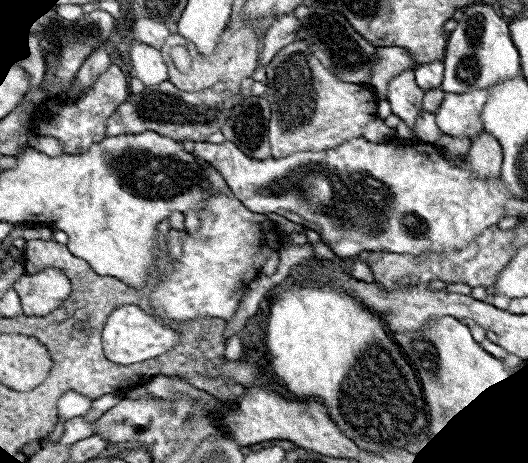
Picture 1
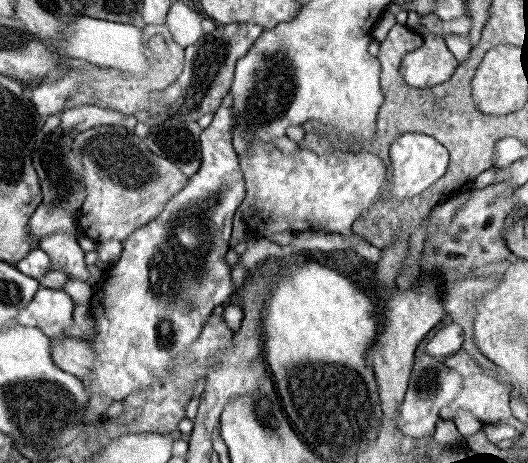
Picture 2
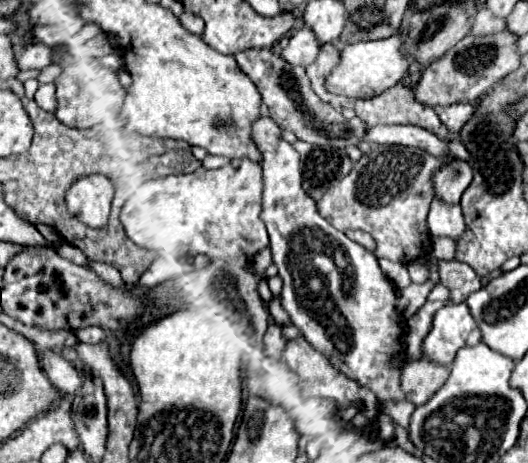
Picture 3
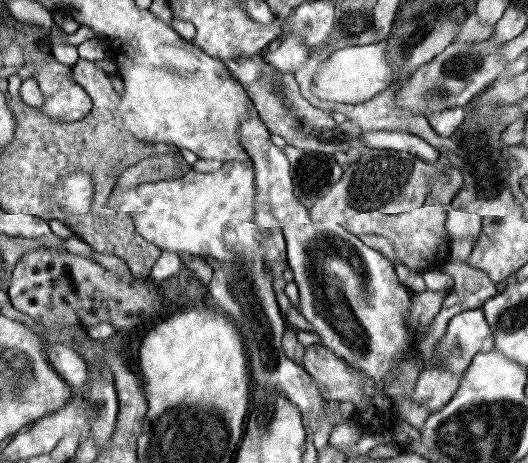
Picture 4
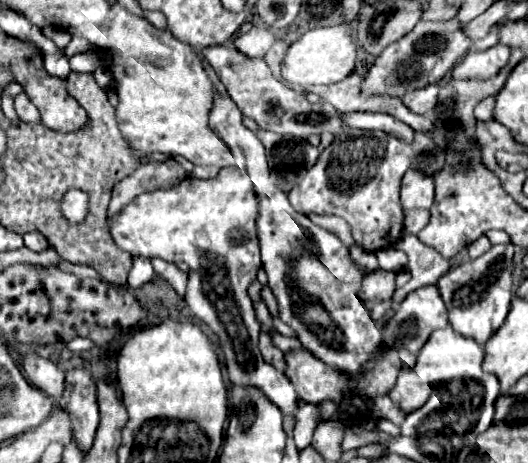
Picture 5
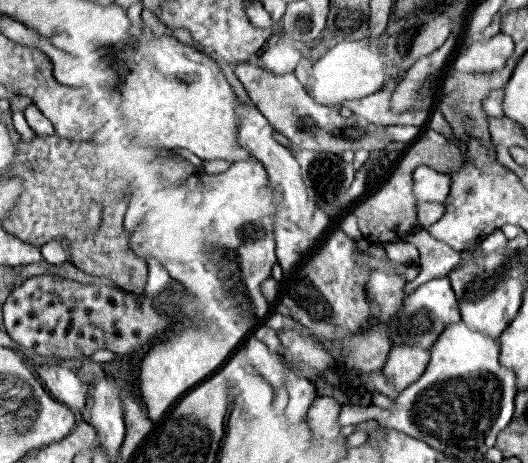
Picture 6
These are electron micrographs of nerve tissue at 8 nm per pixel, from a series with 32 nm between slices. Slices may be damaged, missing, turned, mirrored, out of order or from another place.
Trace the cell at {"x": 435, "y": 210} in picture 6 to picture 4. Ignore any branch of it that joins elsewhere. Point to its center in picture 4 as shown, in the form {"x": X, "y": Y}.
{"x": 459, "y": 250}

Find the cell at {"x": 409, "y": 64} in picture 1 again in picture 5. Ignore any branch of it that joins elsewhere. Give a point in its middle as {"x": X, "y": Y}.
{"x": 417, "y": 194}

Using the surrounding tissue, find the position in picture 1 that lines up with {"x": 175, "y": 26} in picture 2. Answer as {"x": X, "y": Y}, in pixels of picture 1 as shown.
{"x": 154, "y": 60}

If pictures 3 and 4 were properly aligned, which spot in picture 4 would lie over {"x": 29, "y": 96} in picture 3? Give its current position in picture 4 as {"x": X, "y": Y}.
{"x": 13, "y": 91}

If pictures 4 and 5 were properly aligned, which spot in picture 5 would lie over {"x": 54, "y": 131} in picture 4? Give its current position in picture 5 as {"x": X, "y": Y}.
{"x": 49, "y": 144}

